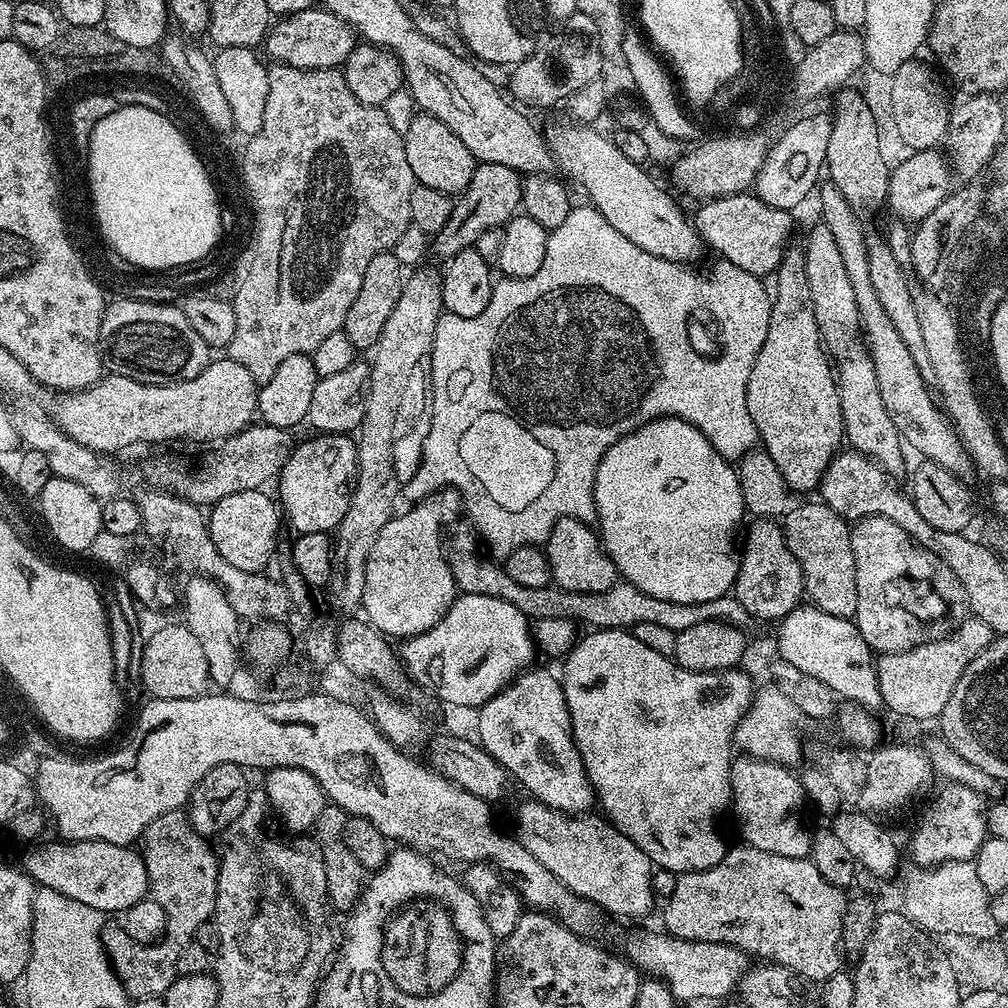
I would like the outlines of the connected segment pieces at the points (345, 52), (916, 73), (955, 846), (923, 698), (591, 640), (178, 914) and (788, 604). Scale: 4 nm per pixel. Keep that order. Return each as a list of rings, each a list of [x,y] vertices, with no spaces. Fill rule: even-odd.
[[[319,6],[299,11],[298,14],[281,17],[265,37],[264,50],[277,63],[300,69],[328,69],[343,67],[356,43],[356,32],[344,19]]]
[[[918,58],[908,60],[895,71],[894,112],[896,112],[896,116],[891,121],[899,138],[909,147],[908,149],[913,151],[924,151],[927,148],[937,147],[938,142],[941,143],[945,139],[948,131],[949,114],[952,109],[946,98],[941,75],[938,72],[936,74],[926,63],[919,60]]]
[[[948,782],[943,786],[945,788],[925,806],[908,844],[913,862],[921,864],[919,867],[924,870],[946,862],[972,860],[988,836],[985,797],[964,784]]]
[[[968,618],[956,627],[953,635],[945,636],[943,640],[931,640],[905,652],[883,653],[875,661],[878,690],[882,694],[883,707],[889,708],[896,716],[905,716],[908,720],[935,721],[946,706],[946,702],[950,702],[950,694],[954,694],[954,686],[958,686],[958,678],[962,678],[966,666],[970,666],[970,662],[978,658],[978,654],[982,654],[982,650],[988,647],[993,639],[994,634],[990,626],[986,626],[986,622]]]
[[[601,628],[581,635],[577,639],[572,651],[563,657],[564,697],[566,706],[570,710],[570,722],[572,723],[572,737],[578,746],[578,754],[582,758],[582,766],[586,766],[588,780],[592,784],[592,790],[598,804],[601,804],[603,815],[617,828],[638,850],[642,850],[652,860],[657,869],[665,868],[671,874],[681,872],[701,872],[710,866],[717,864],[724,857],[726,843],[720,837],[716,829],[716,819],[723,808],[727,809],[732,802],[732,783],[730,782],[730,770],[734,759],[734,737],[736,727],[744,712],[752,704],[754,695],[754,683],[746,673],[740,672],[739,667],[723,668],[721,672],[695,672],[686,670],[681,664],[677,664],[672,656],[658,654],[658,650],[650,650],[650,646],[638,642],[635,631],[623,628]]]
[[[180,810],[154,818],[154,822],[146,826],[143,844],[142,855],[151,899],[156,900],[166,912],[164,940],[172,944],[184,944],[187,940],[189,943],[195,937],[198,926],[213,919],[216,910],[217,853]]]
[[[756,518],[742,536],[744,553],[738,556],[738,574],[734,585],[734,595],[742,606],[746,606],[749,617],[760,620],[783,620],[790,610],[799,608],[805,599],[802,566],[798,566],[798,558],[790,554],[790,546],[786,546],[784,529],[775,519]]]

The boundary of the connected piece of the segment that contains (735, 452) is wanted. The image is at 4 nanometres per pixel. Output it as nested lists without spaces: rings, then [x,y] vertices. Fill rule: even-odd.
[[[573,207],[566,214],[566,220],[556,229],[549,231],[546,262],[542,262],[542,270],[538,270],[538,274],[530,274],[530,278],[517,280],[497,279],[492,285],[486,310],[482,310],[482,314],[474,318],[441,315],[440,321],[436,324],[436,337],[431,354],[432,421],[422,436],[424,453],[420,456],[420,465],[409,480],[403,481],[403,495],[423,498],[442,488],[455,488],[462,497],[463,511],[466,516],[468,512],[467,519],[474,525],[487,555],[497,562],[503,562],[524,544],[543,541],[554,522],[562,518],[572,516],[575,520],[595,521],[596,503],[592,493],[594,478],[606,450],[614,442],[618,442],[623,436],[638,430],[644,424],[649,424],[651,420],[658,420],[661,416],[676,416],[680,420],[690,422],[712,443],[720,457],[729,462],[739,462],[758,444],[756,427],[750,418],[750,410],[746,410],[746,382],[750,378],[754,358],[758,358],[758,350],[762,342],[766,342],[766,330],[770,326],[772,313],[772,296],[769,289],[768,292],[764,289],[765,281],[761,277],[734,266],[729,260],[721,259],[719,263],[716,268],[716,280],[711,280],[708,276],[699,276],[688,269],[691,267],[687,263],[646,254],[642,246],[634,246],[630,238],[618,234],[618,230],[614,230],[614,226],[610,226],[610,222],[606,222],[606,218],[602,218],[602,214],[596,208]],[[692,312],[712,312],[713,318],[720,323],[720,340],[724,343],[724,349],[717,360],[711,360],[710,357],[696,352],[695,346],[692,345],[692,340],[688,337],[688,319],[691,318]]]

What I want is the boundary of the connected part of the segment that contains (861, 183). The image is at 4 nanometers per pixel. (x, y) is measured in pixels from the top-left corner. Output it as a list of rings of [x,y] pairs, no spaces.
[[[846,86],[839,89],[834,98],[836,104],[832,109],[832,128],[830,141],[827,142],[825,169],[829,181],[842,191],[853,211],[864,216],[872,208],[887,201],[890,166],[882,156],[880,146],[880,124],[871,113],[859,89]]]

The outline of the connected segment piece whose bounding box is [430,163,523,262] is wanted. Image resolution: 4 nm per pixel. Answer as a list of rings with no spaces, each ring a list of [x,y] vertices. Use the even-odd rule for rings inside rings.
[[[477,163],[474,170],[474,178],[470,178],[470,186],[466,186],[466,190],[455,197],[452,213],[446,222],[446,226],[442,226],[442,230],[431,237],[431,255],[433,257],[436,255],[440,259],[440,262],[447,262],[454,254],[458,254],[467,248],[476,247],[478,238],[482,234],[486,234],[486,230],[503,228],[513,216],[521,211],[522,198],[523,186],[521,173],[515,172],[510,166]]]

